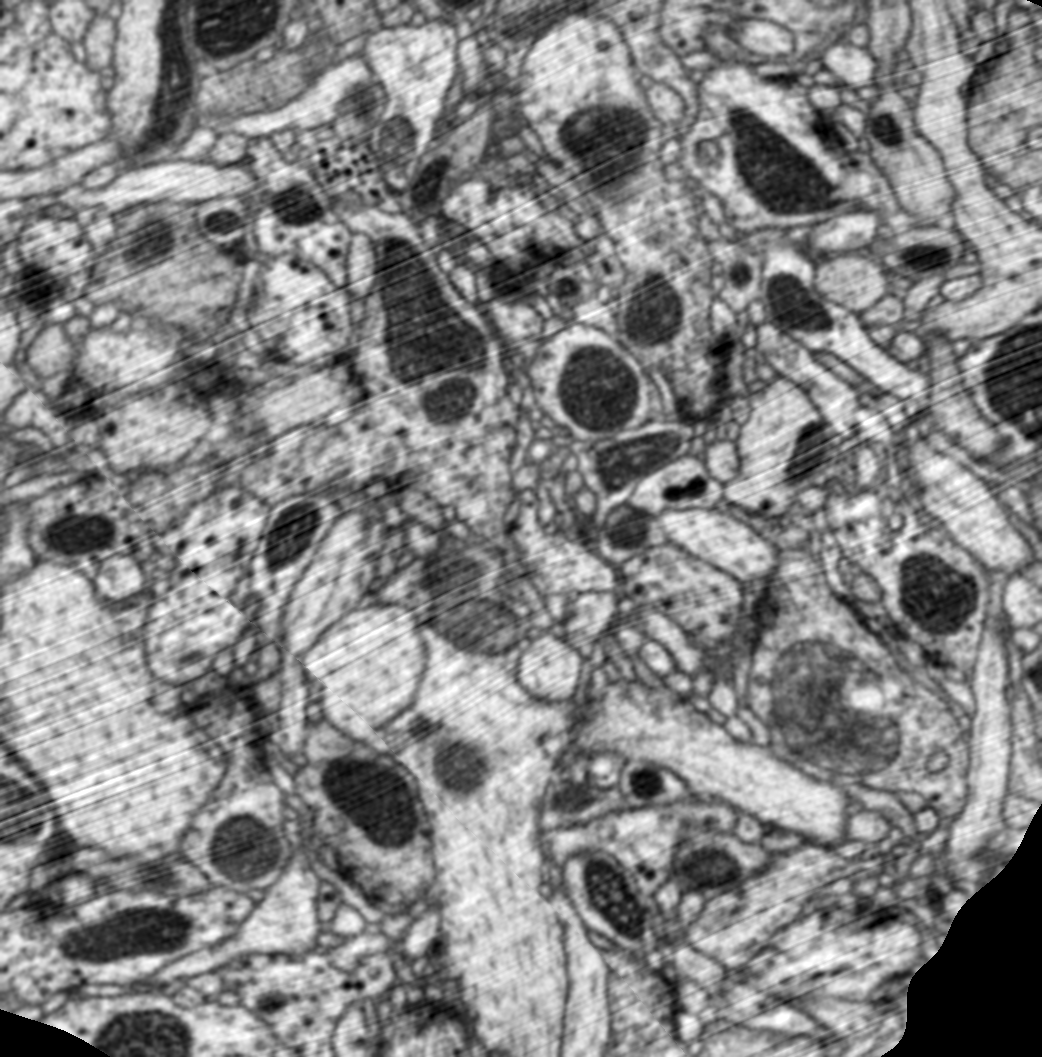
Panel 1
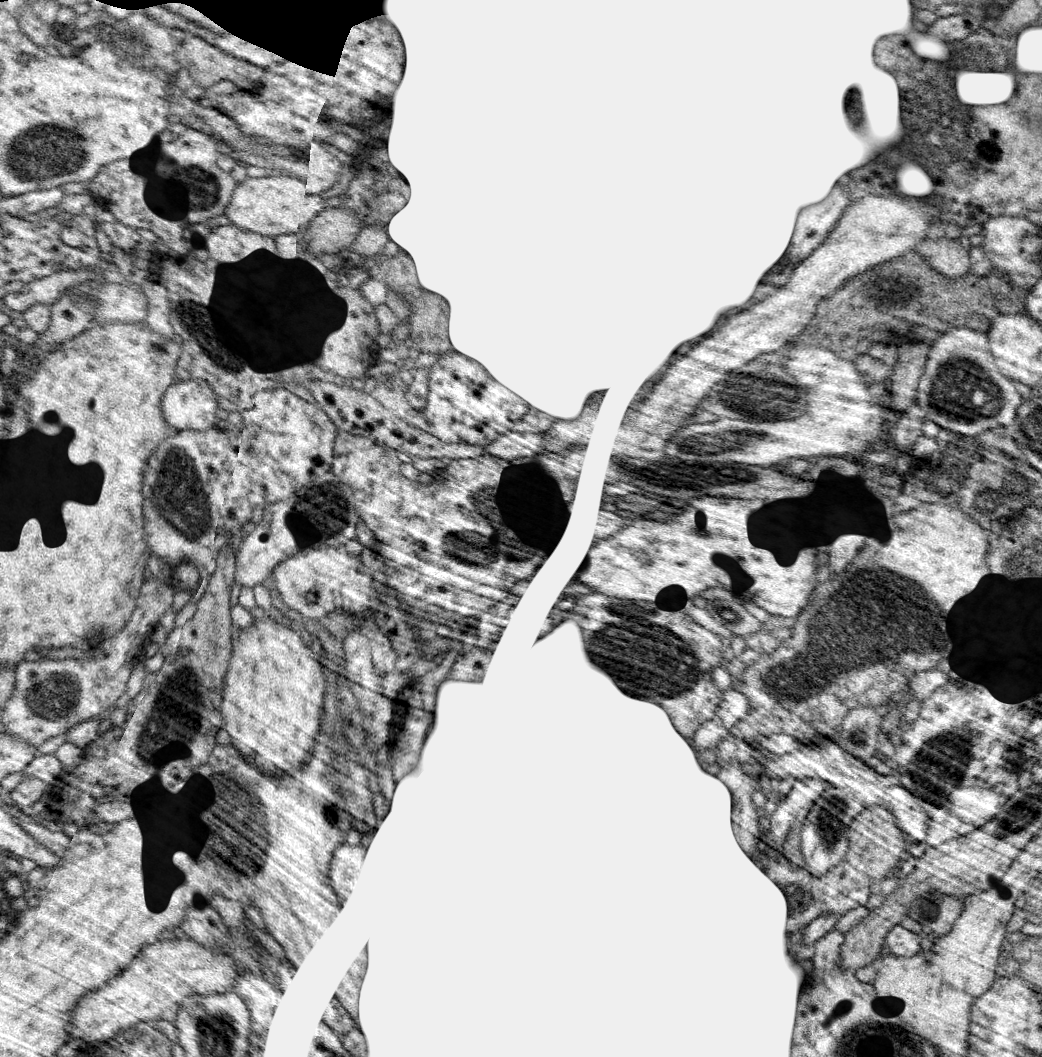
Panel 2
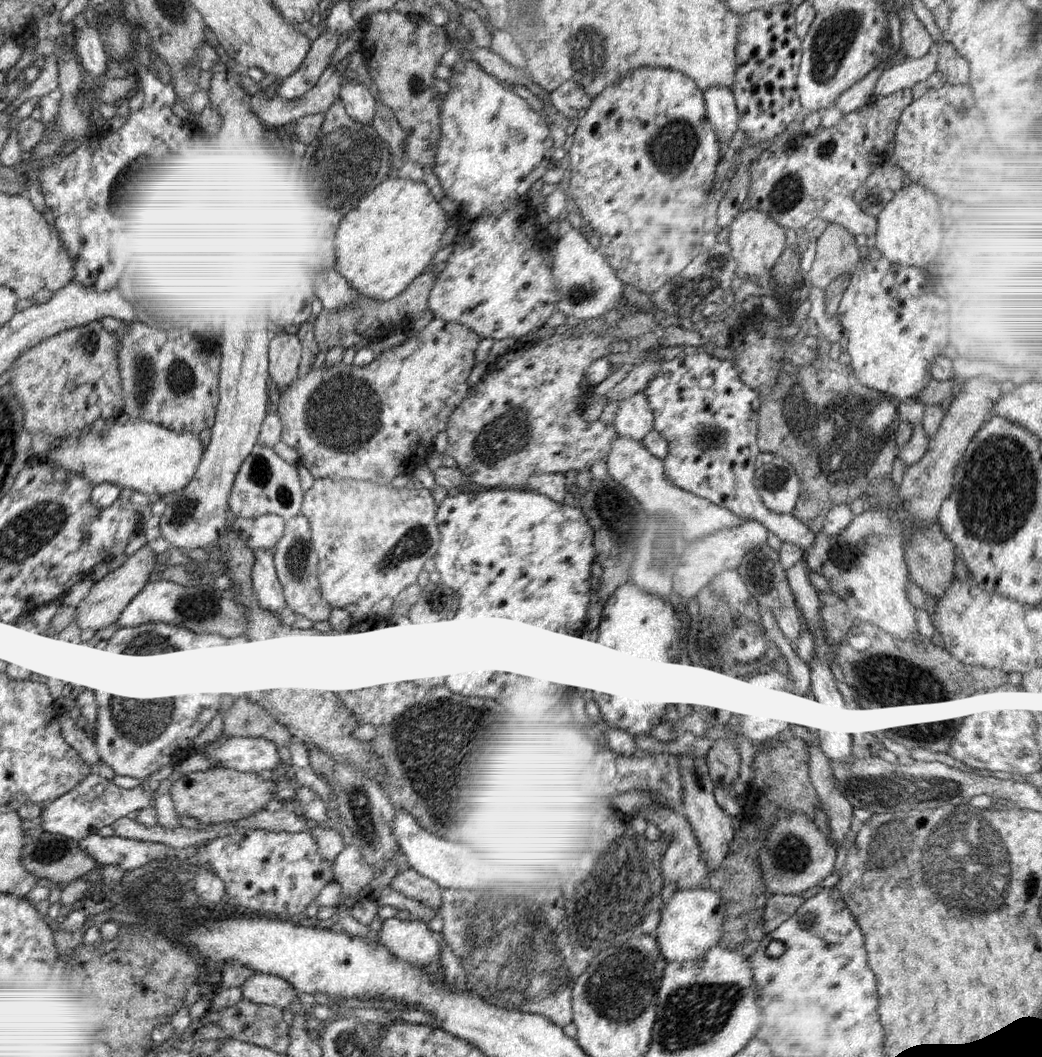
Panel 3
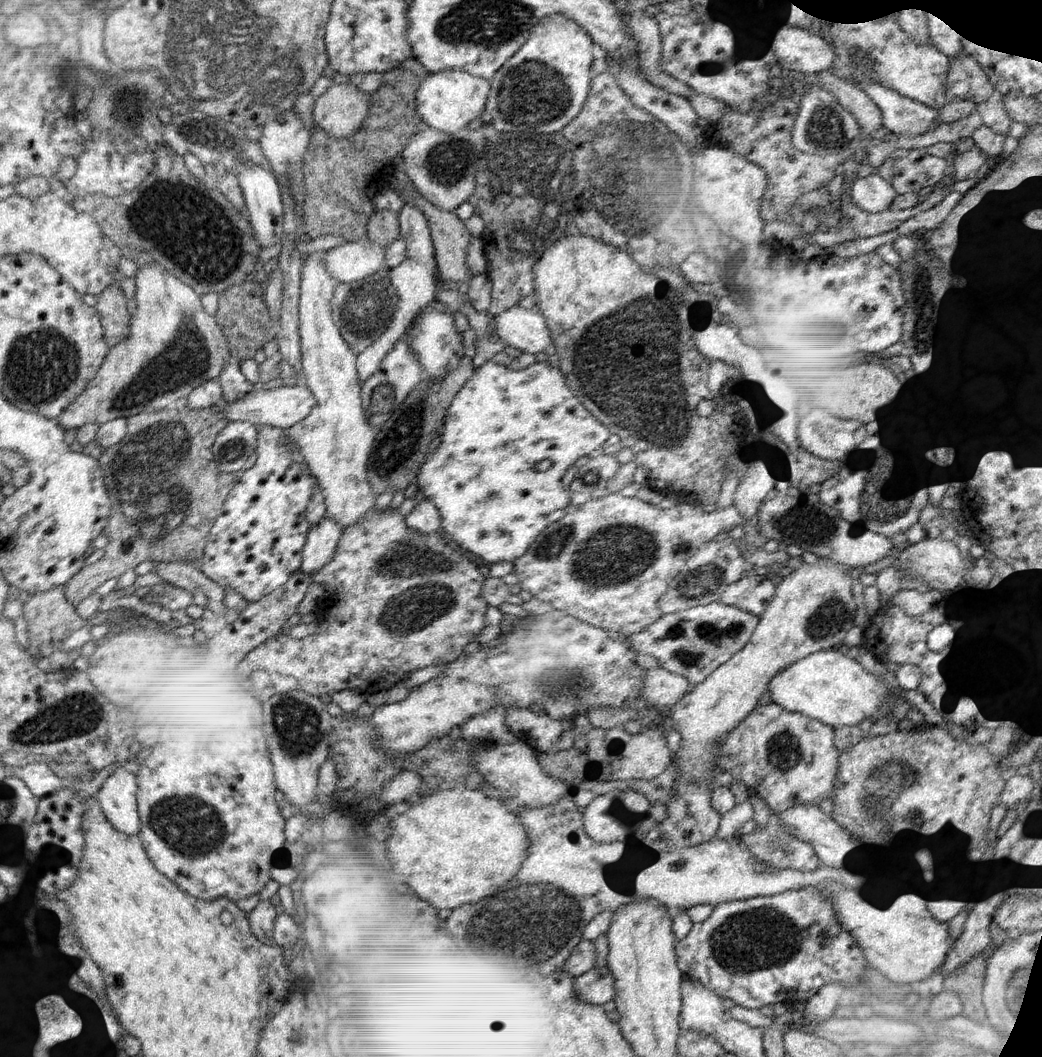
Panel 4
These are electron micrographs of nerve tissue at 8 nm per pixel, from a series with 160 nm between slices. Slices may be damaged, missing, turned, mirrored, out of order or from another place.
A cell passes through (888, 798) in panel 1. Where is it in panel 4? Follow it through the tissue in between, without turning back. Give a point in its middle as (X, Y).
(967, 982)

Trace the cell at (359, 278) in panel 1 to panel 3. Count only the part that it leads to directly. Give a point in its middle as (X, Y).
(634, 421)

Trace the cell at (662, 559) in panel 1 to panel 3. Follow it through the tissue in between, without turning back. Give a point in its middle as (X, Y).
(177, 380)

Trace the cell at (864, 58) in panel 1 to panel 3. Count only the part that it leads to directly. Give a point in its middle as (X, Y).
(271, 991)

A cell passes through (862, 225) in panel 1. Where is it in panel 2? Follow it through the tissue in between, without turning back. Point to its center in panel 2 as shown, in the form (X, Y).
(814, 760)

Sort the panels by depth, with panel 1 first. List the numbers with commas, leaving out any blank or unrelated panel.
1, 2, 4, 3

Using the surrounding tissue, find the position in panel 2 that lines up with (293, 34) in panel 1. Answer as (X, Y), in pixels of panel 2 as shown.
(768, 291)

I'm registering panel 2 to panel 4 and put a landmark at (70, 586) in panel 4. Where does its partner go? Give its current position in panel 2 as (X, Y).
(348, 249)

